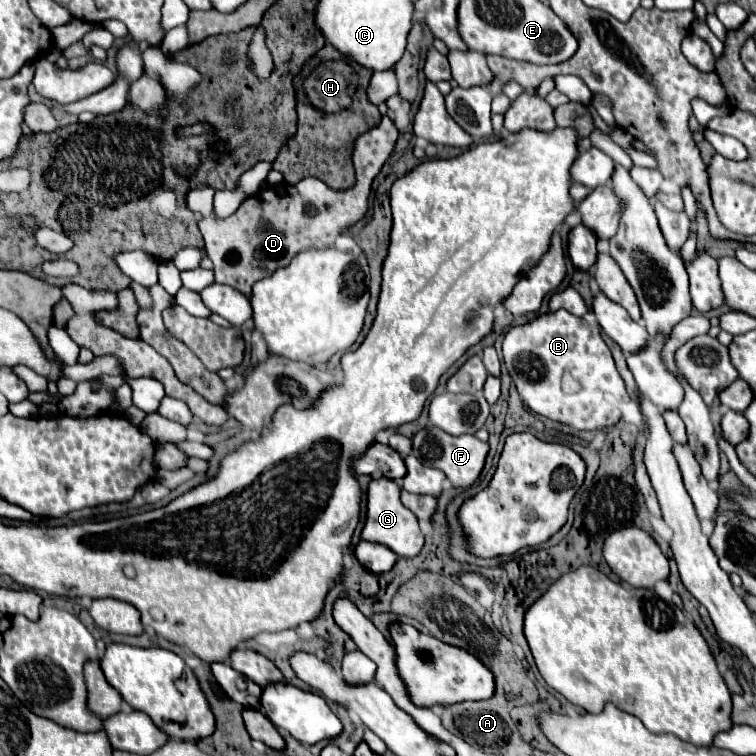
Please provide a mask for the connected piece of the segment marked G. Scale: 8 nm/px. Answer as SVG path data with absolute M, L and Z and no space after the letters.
M372 478L366 494L366 524L362 528L362 538L366 542L384 544L386 548L394 550L400 558L418 556L424 546L424 534L420 532L416 516L400 502L400 486L388 478Z

